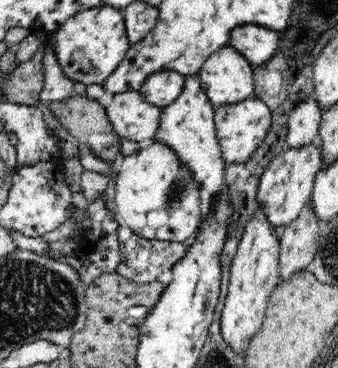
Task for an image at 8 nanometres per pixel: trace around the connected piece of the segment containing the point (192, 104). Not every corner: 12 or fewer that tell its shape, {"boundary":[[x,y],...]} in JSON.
{"boundary":[[198,74],[161,108],[154,141],[188,168],[209,216],[227,164]]}

